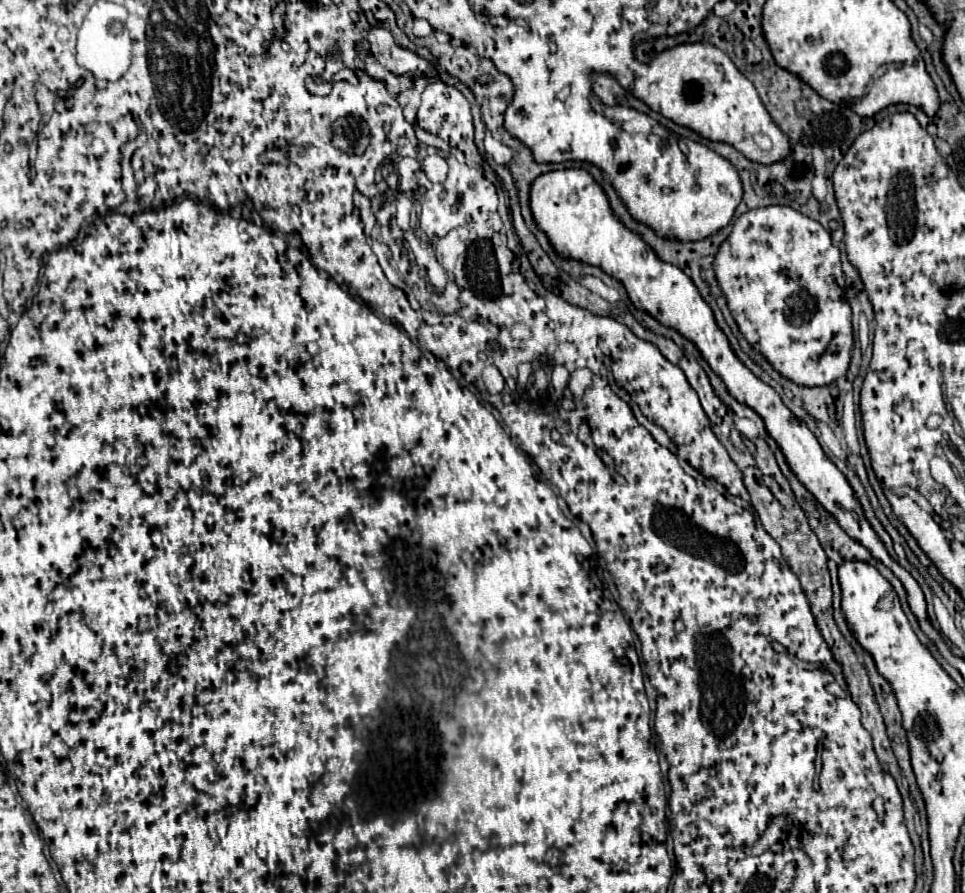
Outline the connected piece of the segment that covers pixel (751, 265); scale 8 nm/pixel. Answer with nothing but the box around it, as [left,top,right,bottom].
[713,205,853,387]

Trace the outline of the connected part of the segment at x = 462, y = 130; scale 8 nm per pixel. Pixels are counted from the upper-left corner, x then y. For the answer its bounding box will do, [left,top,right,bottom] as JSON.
[417,79,479,157]

